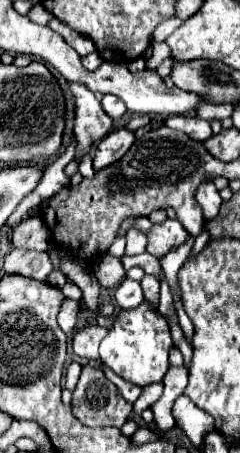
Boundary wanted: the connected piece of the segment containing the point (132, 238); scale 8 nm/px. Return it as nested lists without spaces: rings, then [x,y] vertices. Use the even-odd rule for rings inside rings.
[[[130,227],[126,233],[126,255],[138,255],[146,251],[146,235],[136,227]]]

